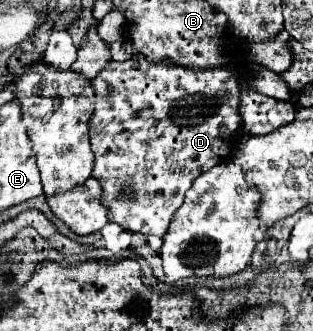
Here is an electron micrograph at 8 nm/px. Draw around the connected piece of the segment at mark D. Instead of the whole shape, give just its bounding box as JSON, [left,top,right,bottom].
[90,56,242,238]

